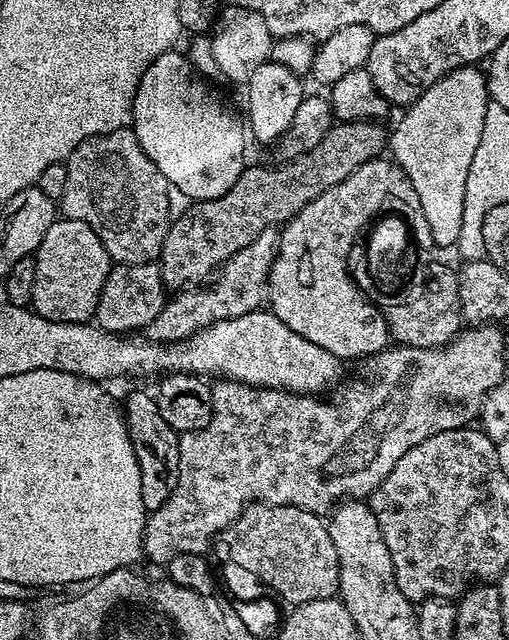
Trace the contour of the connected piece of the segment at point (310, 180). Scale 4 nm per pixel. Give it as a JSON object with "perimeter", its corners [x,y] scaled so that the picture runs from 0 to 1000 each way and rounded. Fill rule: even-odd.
{"perimeter":[[[741,188],[662,191],[646,202],[642,213],[635,213],[635,219],[627,219],[627,225],[611,231],[611,238],[576,247],[570,253],[542,256],[544,259],[483,258],[468,281],[446,295],[446,300],[420,311],[399,311],[373,319],[358,336],[334,345],[332,361],[320,375],[312,414],[316,434],[324,439],[326,448],[346,456],[417,436],[448,403],[462,400],[462,394],[470,394],[485,381],[493,381],[519,359],[532,359],[568,347],[595,323],[611,319],[619,306],[642,300],[642,294],[658,294],[658,288],[682,281],[682,275],[690,275],[697,263],[721,256],[721,250],[743,245],[760,228],[760,203],[749,195],[750,192]]]}

